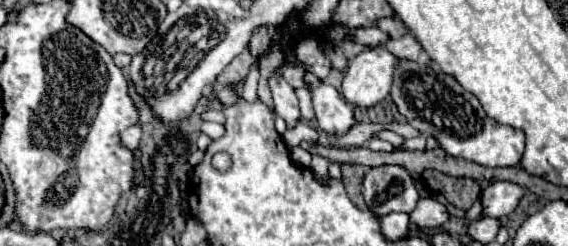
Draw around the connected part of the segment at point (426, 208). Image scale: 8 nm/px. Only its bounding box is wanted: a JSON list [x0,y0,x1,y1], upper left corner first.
[411,197,449,229]

